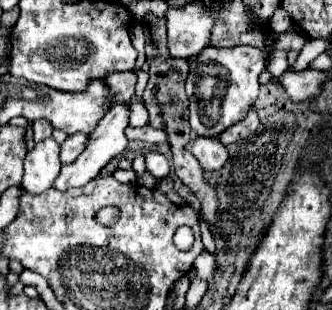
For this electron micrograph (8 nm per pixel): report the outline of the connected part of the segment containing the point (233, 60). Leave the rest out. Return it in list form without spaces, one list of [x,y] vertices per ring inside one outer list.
[[[286,31],[286,33],[270,33],[266,45],[262,49],[240,45],[240,47],[206,47],[196,59],[190,61],[190,71],[186,79],[186,95],[190,99],[190,127],[196,135],[202,137],[218,137],[220,131],[228,129],[232,123],[240,121],[248,107],[258,97],[258,77],[264,71],[266,57],[276,49],[300,51],[306,43],[308,35],[304,31]]]

